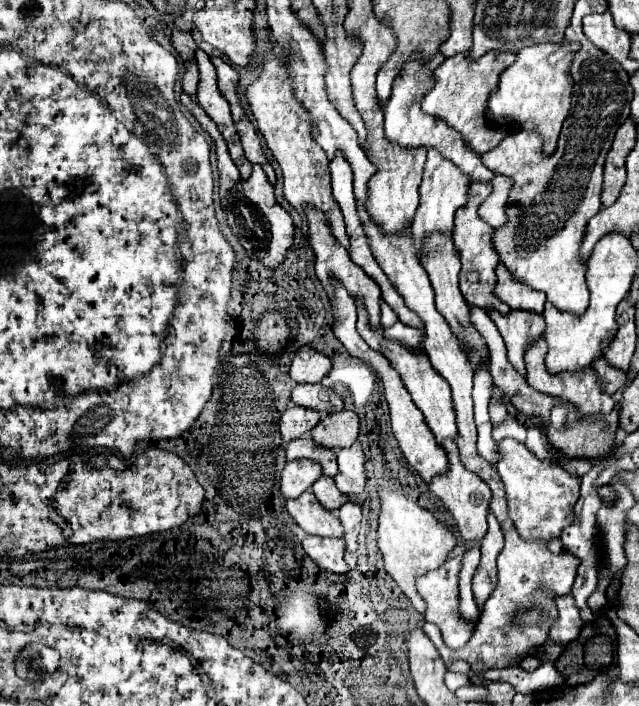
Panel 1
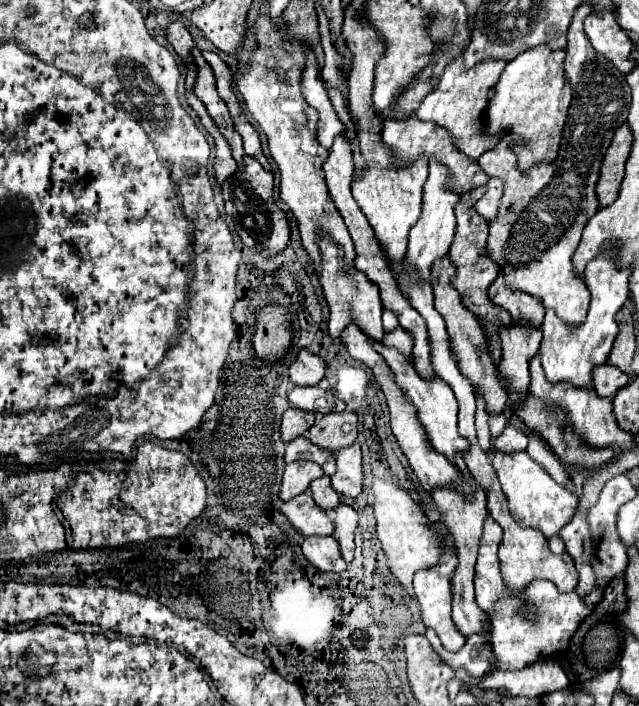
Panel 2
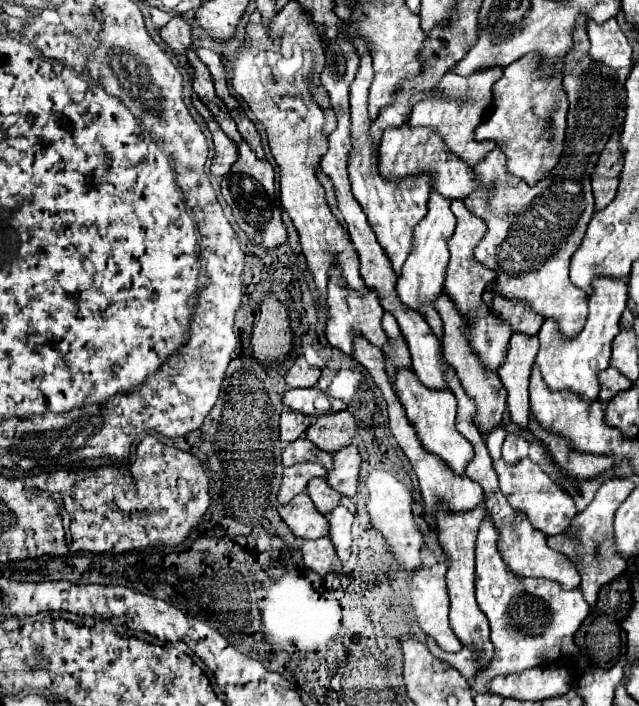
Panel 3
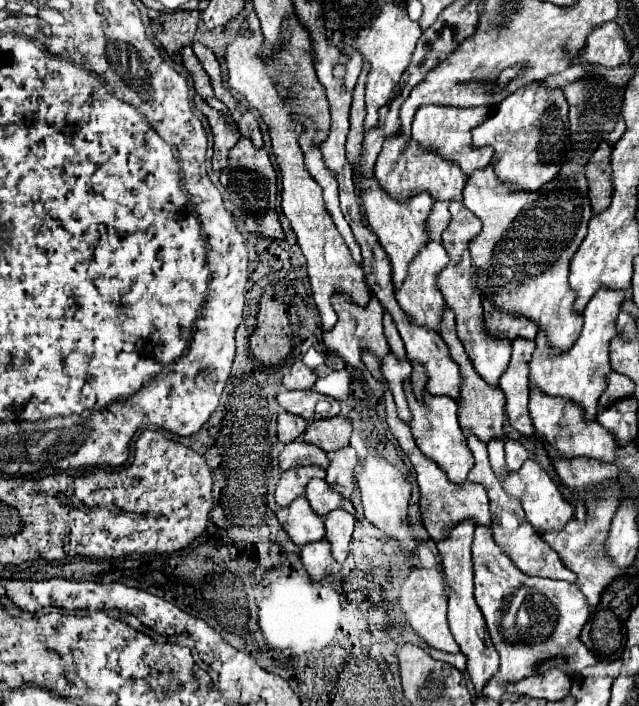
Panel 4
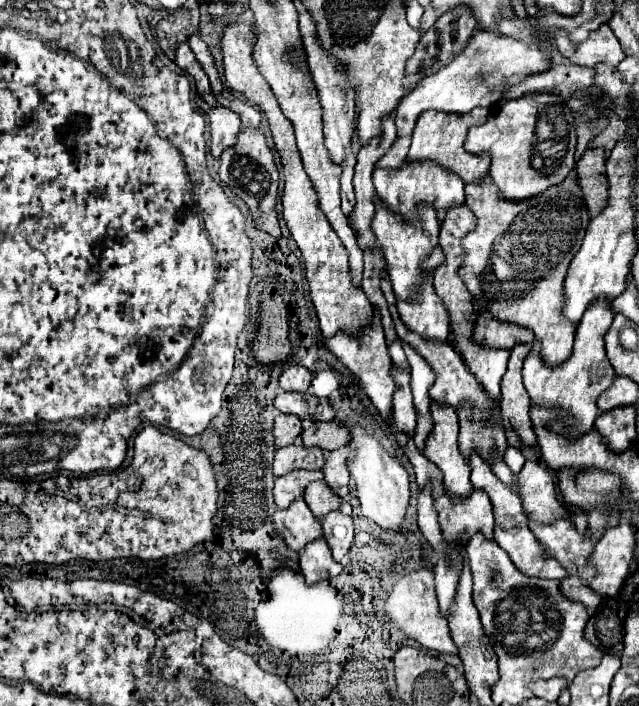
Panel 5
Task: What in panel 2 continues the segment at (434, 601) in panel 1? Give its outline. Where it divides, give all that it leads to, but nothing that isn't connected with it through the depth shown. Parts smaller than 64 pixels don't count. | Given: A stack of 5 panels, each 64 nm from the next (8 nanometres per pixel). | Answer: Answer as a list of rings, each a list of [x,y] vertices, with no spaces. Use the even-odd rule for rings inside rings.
[[[452,554],[452,556],[446,556],[446,562],[434,566],[434,568],[428,568],[428,570],[420,570],[414,576],[414,592],[416,592],[416,600],[420,604],[422,620],[428,628],[436,630],[436,634],[442,640],[442,646],[452,652],[458,652],[466,642],[464,634],[460,634],[460,630],[454,626],[452,616],[450,616],[450,612],[452,612],[452,574],[456,570],[456,564],[458,564],[458,558]]]

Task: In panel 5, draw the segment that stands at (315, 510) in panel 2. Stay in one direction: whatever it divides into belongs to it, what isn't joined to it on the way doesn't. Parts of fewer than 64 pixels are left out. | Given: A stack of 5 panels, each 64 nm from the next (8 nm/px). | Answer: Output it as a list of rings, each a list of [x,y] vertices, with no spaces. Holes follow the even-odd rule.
[[[302,498],[296,500],[290,508],[278,510],[274,514],[274,524],[278,534],[282,534],[286,544],[296,552],[300,552],[308,542],[322,538],[320,520],[310,512]]]

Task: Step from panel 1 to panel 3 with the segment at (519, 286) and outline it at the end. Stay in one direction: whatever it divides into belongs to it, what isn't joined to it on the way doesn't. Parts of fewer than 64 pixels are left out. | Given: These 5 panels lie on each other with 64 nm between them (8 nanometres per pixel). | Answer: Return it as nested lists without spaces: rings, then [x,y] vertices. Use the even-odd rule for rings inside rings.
[[[486,288],[482,300],[490,306],[490,310],[494,310],[504,322],[508,322],[512,326],[514,332],[524,332],[528,336],[536,336],[544,318],[534,312],[526,302],[520,300],[508,300],[506,296],[494,292],[492,288]]]

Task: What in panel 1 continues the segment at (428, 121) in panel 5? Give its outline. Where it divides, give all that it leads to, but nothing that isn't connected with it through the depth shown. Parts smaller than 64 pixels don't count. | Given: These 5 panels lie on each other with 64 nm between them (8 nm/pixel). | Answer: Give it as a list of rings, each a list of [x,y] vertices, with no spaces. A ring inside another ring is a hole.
[[[490,50],[478,60],[472,60],[468,52],[460,52],[452,58],[446,58],[434,72],[436,86],[422,102],[424,112],[444,120],[454,130],[458,130],[474,152],[484,154],[492,150],[506,136],[506,124],[490,122],[488,98],[492,92],[496,92],[502,70],[506,70],[514,62],[516,62],[516,52],[498,52],[498,50]]]

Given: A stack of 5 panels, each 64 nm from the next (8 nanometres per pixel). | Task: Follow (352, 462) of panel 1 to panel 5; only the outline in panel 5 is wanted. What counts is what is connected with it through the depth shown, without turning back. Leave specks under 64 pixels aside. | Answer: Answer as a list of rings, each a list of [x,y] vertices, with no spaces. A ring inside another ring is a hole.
[[[344,446],[344,448],[338,448],[334,452],[330,452],[326,456],[326,466],[322,468],[324,472],[324,480],[326,484],[342,498],[348,496],[348,480],[350,480],[350,472],[348,472],[348,466],[346,462],[354,456],[354,450]]]

